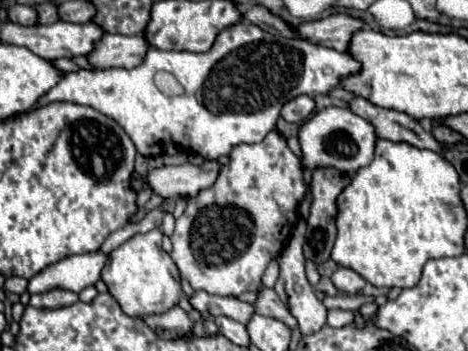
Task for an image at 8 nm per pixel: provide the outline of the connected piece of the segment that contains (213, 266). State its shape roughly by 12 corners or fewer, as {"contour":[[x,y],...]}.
{"contour":[[278,131],[234,147],[170,239],[192,289],[258,289],[308,187]]}

